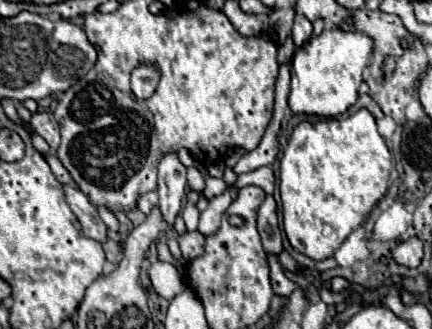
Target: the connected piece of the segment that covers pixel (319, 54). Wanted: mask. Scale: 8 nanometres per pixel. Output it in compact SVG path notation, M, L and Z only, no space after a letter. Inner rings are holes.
M338 26L322 30L318 36L298 48L292 56L292 82L288 106L294 114L316 114L316 116L340 116L358 100L358 86L362 72L368 66L372 54L372 38L358 30L342 30Z

